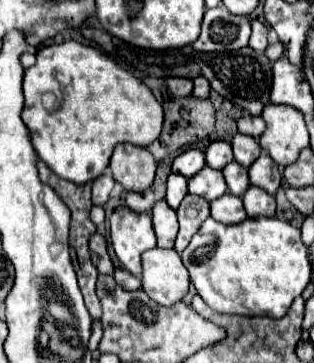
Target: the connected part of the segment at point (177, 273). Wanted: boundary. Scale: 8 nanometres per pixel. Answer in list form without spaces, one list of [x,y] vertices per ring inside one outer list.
[[[150,249],[142,253],[142,267],[142,289],[152,301],[170,307],[188,293],[190,277],[174,249]]]

